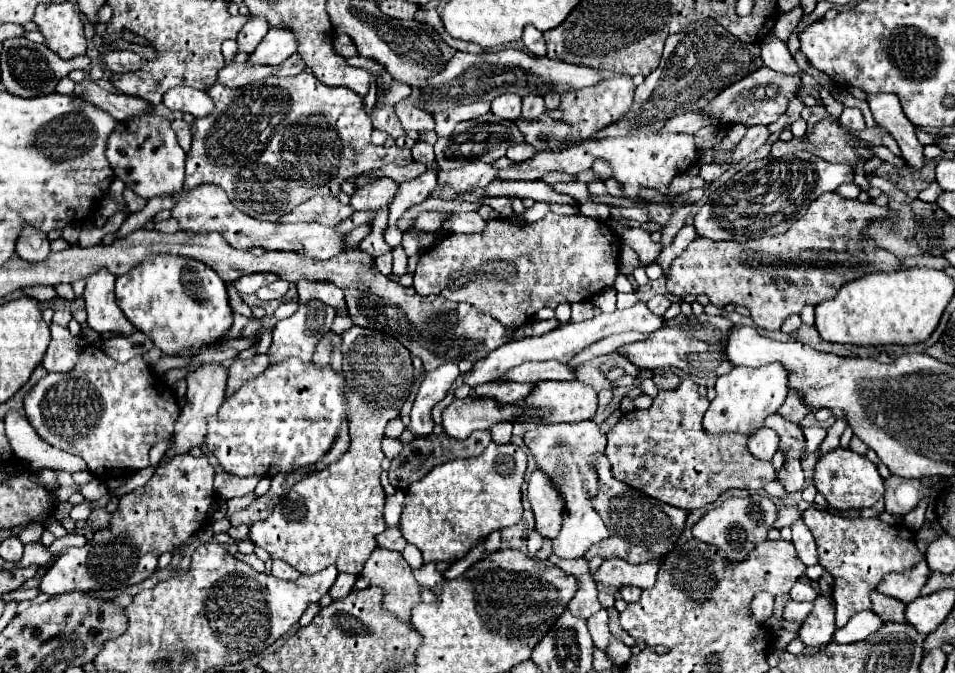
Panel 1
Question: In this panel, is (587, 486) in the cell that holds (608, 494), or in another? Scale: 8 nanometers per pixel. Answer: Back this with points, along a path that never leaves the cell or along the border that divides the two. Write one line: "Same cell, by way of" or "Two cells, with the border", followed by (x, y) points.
Two cells, with the border (603, 521), (597, 511), (593, 509), (591, 503), (591, 499), (598, 493), (597, 474), (592, 468), (594, 460)

